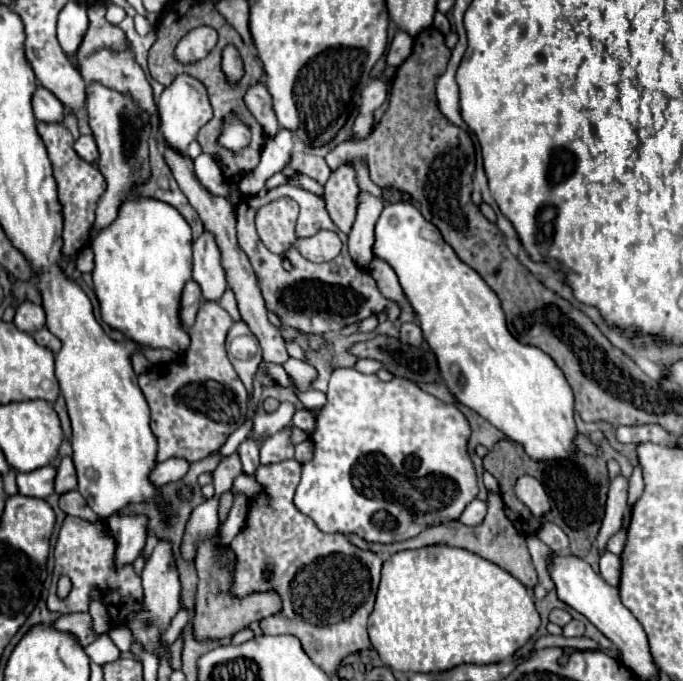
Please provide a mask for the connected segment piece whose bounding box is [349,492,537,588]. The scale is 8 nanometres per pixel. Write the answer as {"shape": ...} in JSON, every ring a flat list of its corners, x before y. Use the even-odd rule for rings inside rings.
{"shape":[[489,492,489,512,487,512,487,518,481,526,473,526,473,528,467,528,463,526,459,520,453,520,453,522,445,522,445,524,439,524,439,526,429,526,425,532,421,532,419,536,415,536,413,540,403,540,403,542,397,542,397,544,389,544,389,546,381,546,381,544,367,544,365,540,361,540,359,536,349,536,349,540,359,546,359,548,365,548,365,550,373,550,373,552,399,552,399,550,407,550,407,548,423,548,423,546,431,546,431,544,445,544,445,546,457,546,457,548,465,548,469,552,475,552,479,554,481,558,489,560,489,562,495,562,497,566,501,566,503,570,507,570,509,574,513,574,523,586,527,588,535,588,537,584,537,572,535,572,535,566,531,562,531,554,527,550,527,542,525,542,525,536,521,536,511,520,505,516,505,510,503,510,503,500,497,496,497,494,491,494]]}

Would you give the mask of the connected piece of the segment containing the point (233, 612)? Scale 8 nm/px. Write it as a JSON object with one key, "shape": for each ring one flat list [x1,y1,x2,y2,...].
{"shape":[[215,538,201,542,197,558,195,558,195,568,197,568,199,584,197,584,197,600,195,600,193,636,197,640,229,638,229,636,237,634,239,630,247,628,251,622,259,622,281,610,281,600,275,592,251,594,241,600,227,594,227,588,233,578,233,552,229,548,225,548,225,550,215,548]]}

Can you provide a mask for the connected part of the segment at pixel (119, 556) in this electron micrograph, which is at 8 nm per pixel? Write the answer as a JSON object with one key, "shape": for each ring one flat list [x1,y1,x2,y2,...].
{"shape":[[109,516,109,530,115,538,115,566,133,564,147,538,145,516]]}

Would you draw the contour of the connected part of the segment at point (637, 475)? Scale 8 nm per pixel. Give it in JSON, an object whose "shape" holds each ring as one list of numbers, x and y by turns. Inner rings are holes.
{"shape":[[635,466,629,478,629,506,633,506,639,500,641,492,643,492,643,474,641,474,641,466]]}

